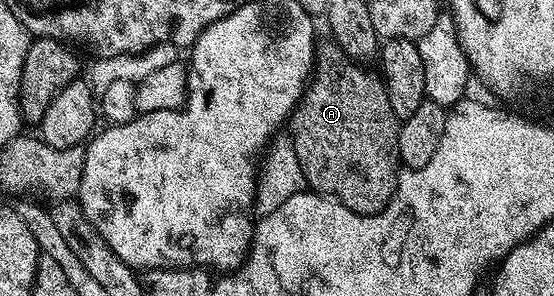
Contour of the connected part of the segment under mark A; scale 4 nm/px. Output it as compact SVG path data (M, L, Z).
M334 43L320 44L315 50L313 76L295 108L289 122L289 140L297 151L301 171L307 185L314 192L340 201L354 213L379 213L391 202L395 188L399 186L401 162L399 159L399 127L393 107L389 107L389 95L378 72L366 73L360 62L352 61Z

